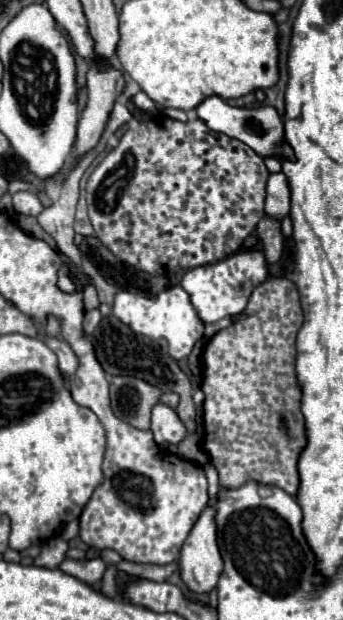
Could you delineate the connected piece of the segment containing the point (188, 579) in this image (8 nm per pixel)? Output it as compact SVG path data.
M205 465L205 475L207 475L207 481L209 481L209 497L211 499L209 499L207 507L203 509L203 513L199 515L197 523L193 525L189 537L185 539L183 549L181 549L181 559L179 559L181 577L189 585L189 589L195 591L195 593L209 593L217 585L221 569L223 569L221 553L217 549L217 523L213 521L213 501L217 501L217 493L219 493L217 471L211 465Z

